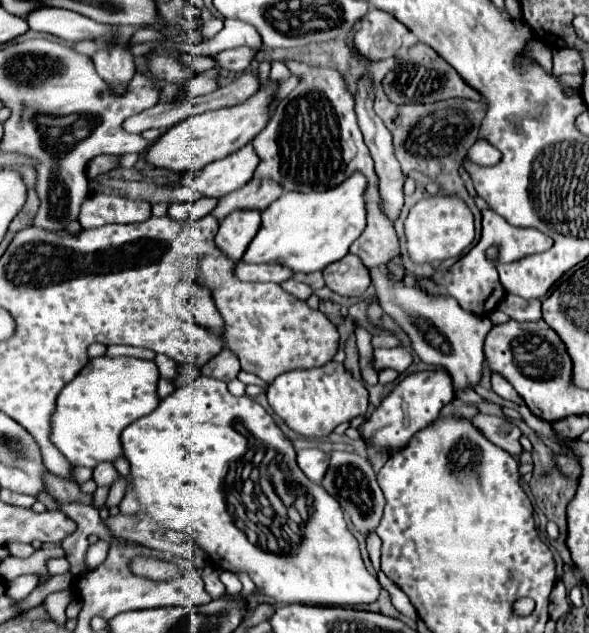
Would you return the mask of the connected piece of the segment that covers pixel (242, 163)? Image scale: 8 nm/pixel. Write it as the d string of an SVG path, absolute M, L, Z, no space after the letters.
M245 145L237 153L231 153L229 157L213 161L207 167L199 169L189 187L207 197L223 197L225 193L247 185L253 177L255 167L257 155L253 153L253 145Z

